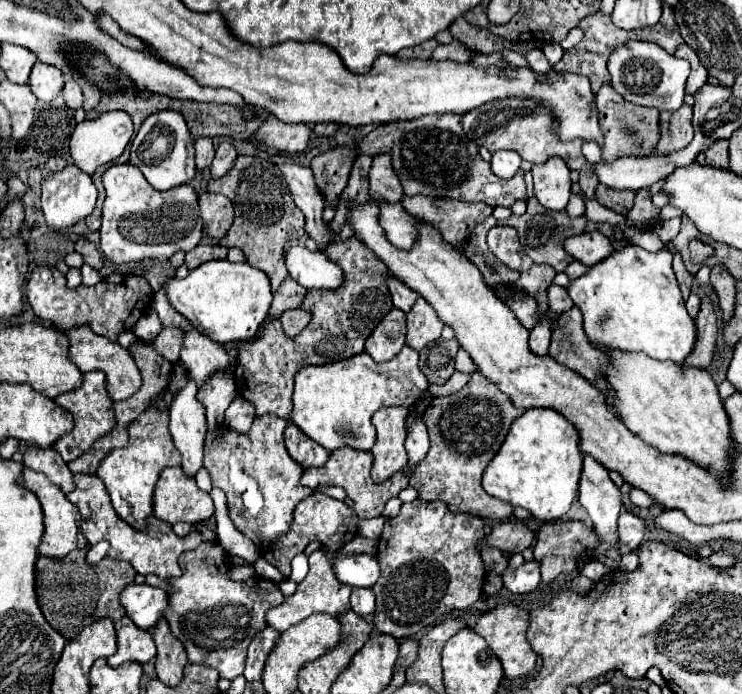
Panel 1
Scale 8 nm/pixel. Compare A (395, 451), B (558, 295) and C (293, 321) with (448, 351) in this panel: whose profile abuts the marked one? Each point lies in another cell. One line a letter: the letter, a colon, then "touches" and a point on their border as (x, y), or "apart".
A: apart
B: apart
C: apart

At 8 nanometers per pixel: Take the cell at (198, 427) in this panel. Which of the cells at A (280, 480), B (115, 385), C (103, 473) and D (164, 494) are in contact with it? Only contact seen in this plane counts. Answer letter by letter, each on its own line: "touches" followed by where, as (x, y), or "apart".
A: touches (203, 449)
B: apart
C: touches (172, 439)
D: touches (186, 473)

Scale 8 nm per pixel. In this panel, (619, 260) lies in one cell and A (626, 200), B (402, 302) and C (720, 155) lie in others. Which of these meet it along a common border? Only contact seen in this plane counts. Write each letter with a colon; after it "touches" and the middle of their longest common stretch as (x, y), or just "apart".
A: apart
B: apart
C: apart

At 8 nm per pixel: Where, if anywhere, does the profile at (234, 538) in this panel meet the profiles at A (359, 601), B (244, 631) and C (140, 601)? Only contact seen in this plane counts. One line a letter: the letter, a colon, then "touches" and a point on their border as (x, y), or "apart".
A: apart
B: touches (222, 548)
C: apart

